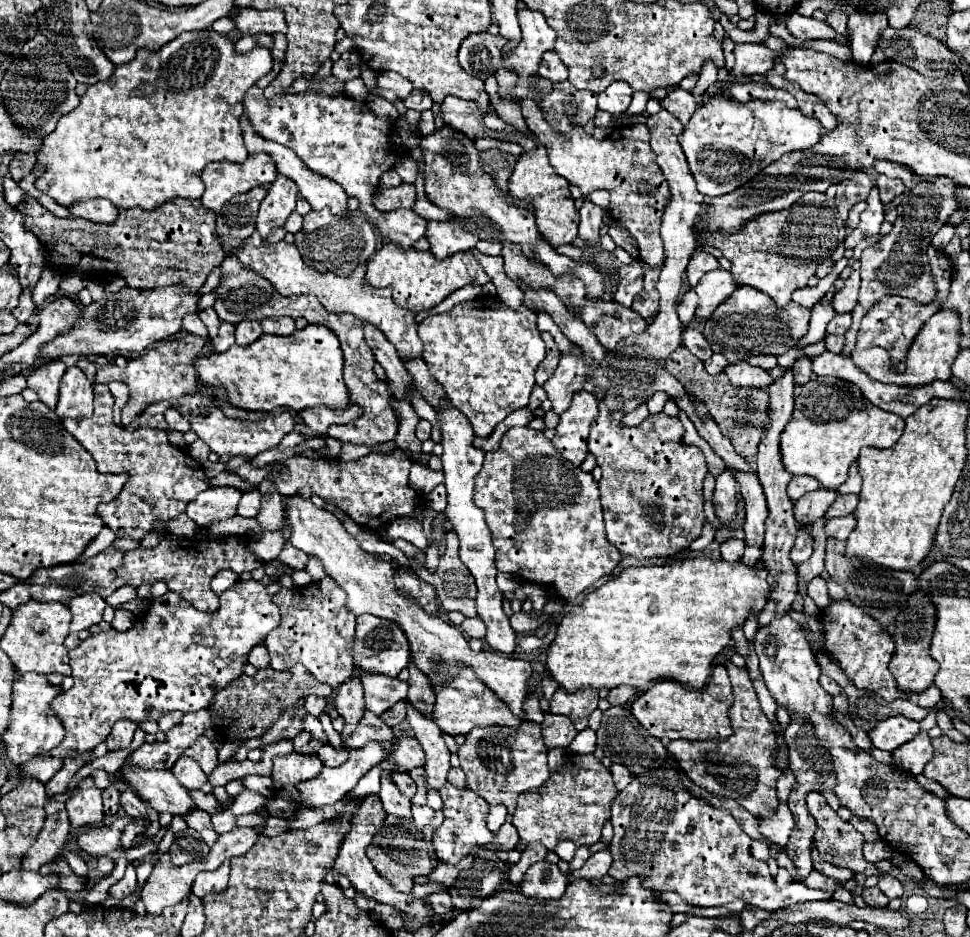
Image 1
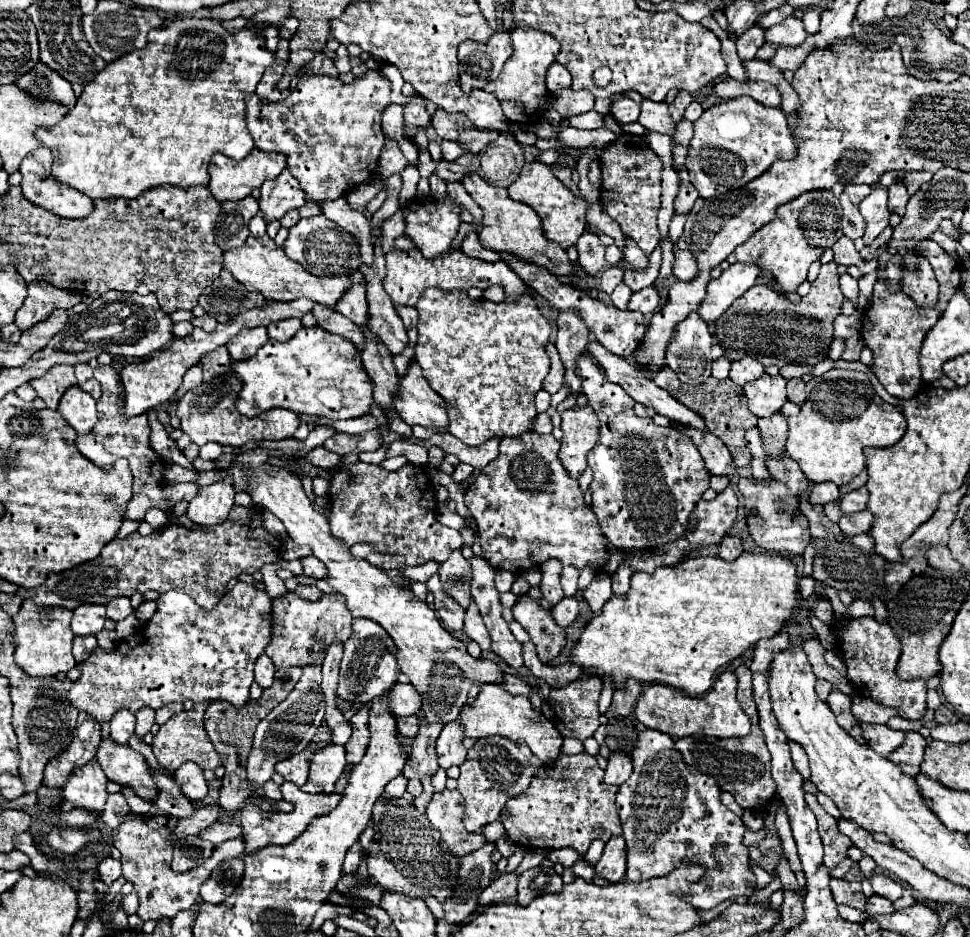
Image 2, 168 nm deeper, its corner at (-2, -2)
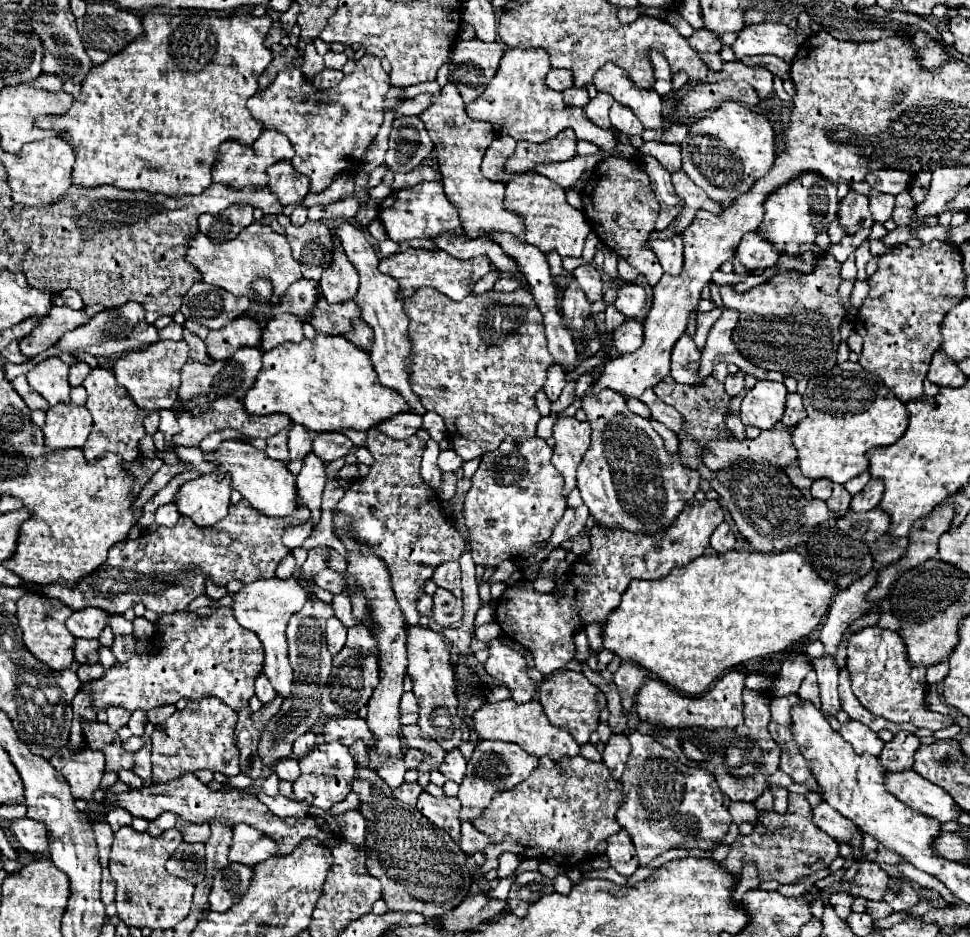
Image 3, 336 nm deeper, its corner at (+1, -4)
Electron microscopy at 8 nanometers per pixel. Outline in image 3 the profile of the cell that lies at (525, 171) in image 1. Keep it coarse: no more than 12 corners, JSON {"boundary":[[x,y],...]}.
{"boundary":[[513,174],[503,206],[525,218],[525,240],[581,256],[591,226],[563,186]]}

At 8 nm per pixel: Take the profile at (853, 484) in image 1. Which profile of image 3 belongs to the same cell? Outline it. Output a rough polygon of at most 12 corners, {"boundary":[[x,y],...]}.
{"boundary":[[867,472],[855,476],[845,484],[849,494],[857,494],[869,482]]}

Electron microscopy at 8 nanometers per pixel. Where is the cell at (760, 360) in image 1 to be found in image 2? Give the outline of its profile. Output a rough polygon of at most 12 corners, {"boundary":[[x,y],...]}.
{"boundary":[[752,358],[736,360],[730,380],[738,386],[764,374],[764,366]]}

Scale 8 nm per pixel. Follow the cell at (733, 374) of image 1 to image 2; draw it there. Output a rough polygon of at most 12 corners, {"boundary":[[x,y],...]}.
{"boundary":[[764,374],[744,384],[748,410],[768,418],[786,404],[786,380]]}

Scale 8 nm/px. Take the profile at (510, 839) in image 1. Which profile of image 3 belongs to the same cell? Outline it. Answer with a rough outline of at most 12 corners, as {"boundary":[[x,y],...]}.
{"boundary":[[505,852],[499,856],[499,878],[517,870],[521,856]]}

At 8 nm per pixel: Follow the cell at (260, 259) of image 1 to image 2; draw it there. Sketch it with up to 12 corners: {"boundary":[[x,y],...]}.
{"boundary":[[268,234],[224,252],[224,270],[266,300],[336,306],[364,276],[312,276]]}

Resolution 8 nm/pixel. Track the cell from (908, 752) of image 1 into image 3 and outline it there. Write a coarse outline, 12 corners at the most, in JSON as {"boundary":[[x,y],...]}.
{"boundary":[[899,732],[879,754],[889,772],[913,768],[919,738]]}

